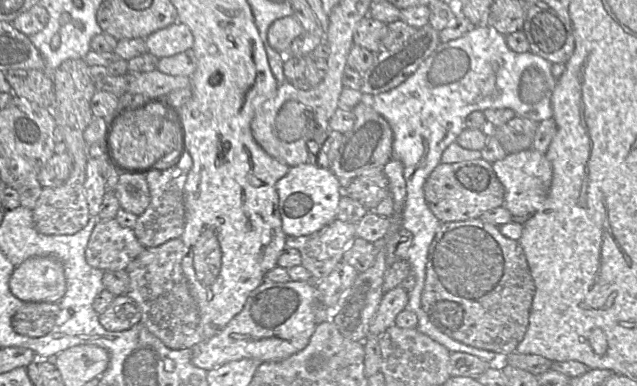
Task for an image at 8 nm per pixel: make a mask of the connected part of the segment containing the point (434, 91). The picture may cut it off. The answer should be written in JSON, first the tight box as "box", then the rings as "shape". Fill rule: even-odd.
{"box":[361,26,558,364],"shape":[[[491,26],[473,27],[466,34],[449,42],[440,42],[436,49],[421,63],[418,69],[402,84],[387,92],[371,95],[362,94],[361,102],[372,107],[382,115],[393,131],[392,158],[403,164],[404,179],[406,182],[406,198],[403,210],[399,214],[399,226],[410,231],[413,235],[412,244],[407,252],[407,261],[411,266],[411,273],[415,277],[415,285],[407,291],[409,301],[406,310],[417,315],[417,330],[432,340],[443,345],[450,352],[462,352],[476,356],[488,363],[497,364],[501,358],[498,354],[478,349],[458,342],[440,332],[428,319],[421,307],[421,294],[424,288],[426,262],[428,250],[433,241],[441,221],[428,207],[423,186],[433,169],[440,163],[456,163],[467,160],[482,159],[479,150],[469,150],[455,142],[458,135],[466,128],[465,119],[473,111],[486,109],[511,109],[516,116],[528,118],[539,123],[553,117],[551,98],[558,79],[553,76],[552,63],[531,53],[516,53],[509,49],[505,36]]]}

